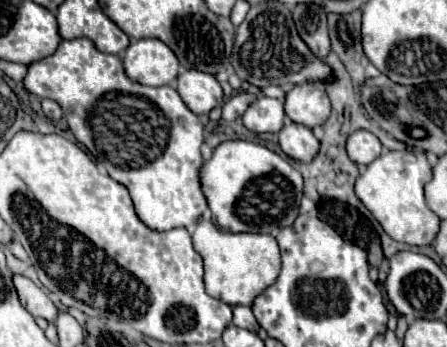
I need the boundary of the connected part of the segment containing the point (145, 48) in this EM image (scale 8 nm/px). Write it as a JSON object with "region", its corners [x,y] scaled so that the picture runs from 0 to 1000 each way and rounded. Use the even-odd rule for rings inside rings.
{"region":[[[309,112],[277,147],[282,216],[331,251],[389,245],[403,182],[398,164],[358,112]]]}

